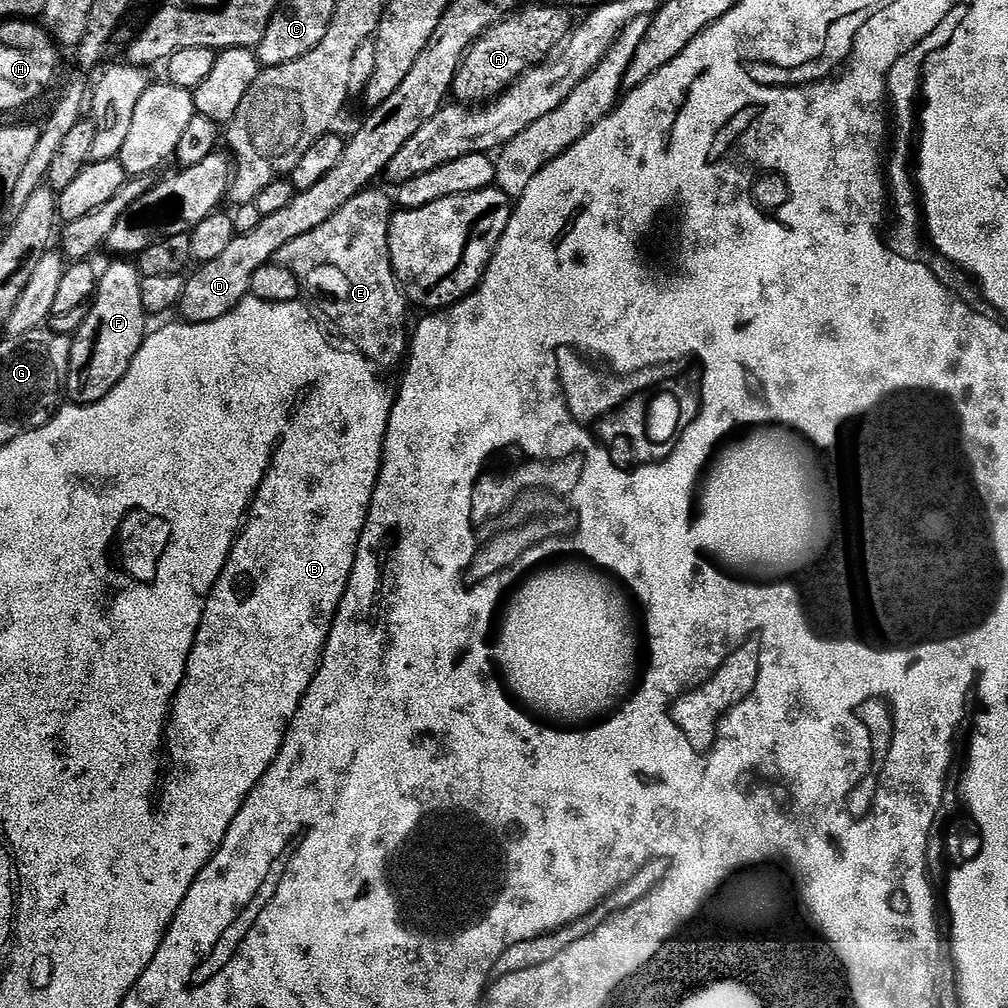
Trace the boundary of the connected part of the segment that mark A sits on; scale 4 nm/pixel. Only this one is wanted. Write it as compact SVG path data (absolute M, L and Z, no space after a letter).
M544 4L521 7L478 37L465 53L464 60L456 71L452 82L455 99L460 102L484 102L515 84L524 71L537 63L536 51L539 48L555 48L568 35L570 23L568 24L567 18L563 16L565 13L557 8L547 8Z

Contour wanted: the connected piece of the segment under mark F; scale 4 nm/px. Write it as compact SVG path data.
M124 258L113 261L105 272L103 269L99 273L96 295L90 301L89 314L81 328L71 337L66 396L68 392L67 399L74 404L93 404L106 398L106 394L110 394L110 390L122 382L126 370L130 370L130 362L134 362L134 354L138 354L146 335L139 267Z

